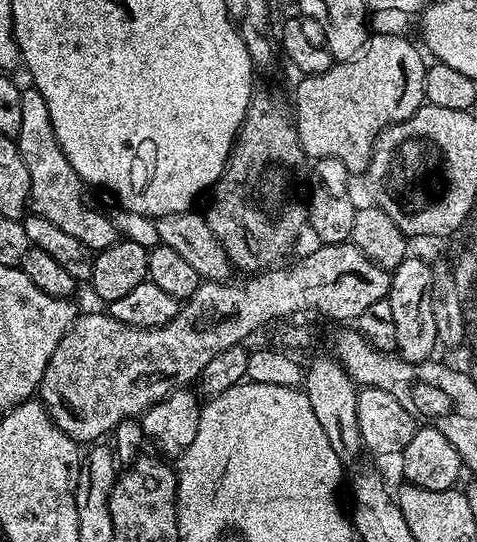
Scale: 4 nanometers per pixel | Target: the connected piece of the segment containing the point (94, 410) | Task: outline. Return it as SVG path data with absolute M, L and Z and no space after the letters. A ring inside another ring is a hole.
M352 242L328 243L316 248L304 259L297 260L292 267L279 265L252 274L244 287L238 287L235 281L200 282L191 298L180 306L177 317L160 327L125 325L109 313L103 312L102 315L99 311L92 315L80 314L65 337L61 337L57 349L53 349L53 357L49 357L49 365L37 392L43 406L51 414L51 420L76 443L94 444L102 440L99 439L102 435L110 436L123 419L142 416L174 389L194 384L205 365L209 365L217 353L225 353L225 349L240 346L244 342L242 339L249 338L262 323L303 310L320 311L329 319L357 321L361 313L373 305L373 301L387 297L387 291L391 288L389 271L367 257Z

